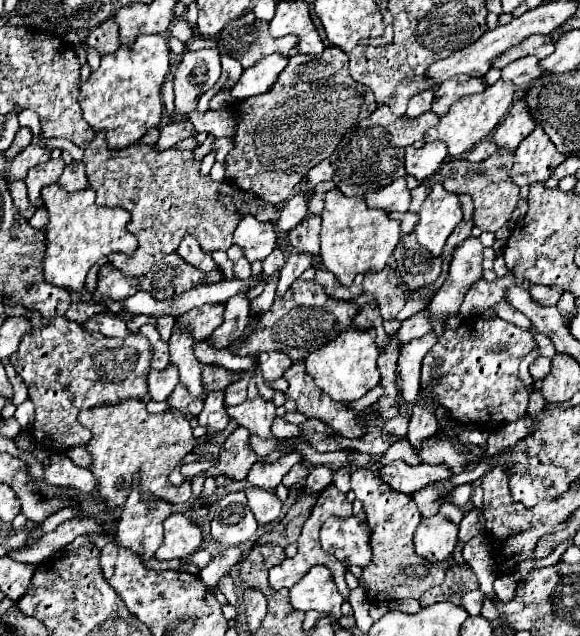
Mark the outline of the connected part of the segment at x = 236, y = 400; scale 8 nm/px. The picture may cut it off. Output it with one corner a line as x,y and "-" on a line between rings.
243,373
243,379
239,383
233,383
225,389
225,407
235,407
247,399
247,383
249,383
249,373

